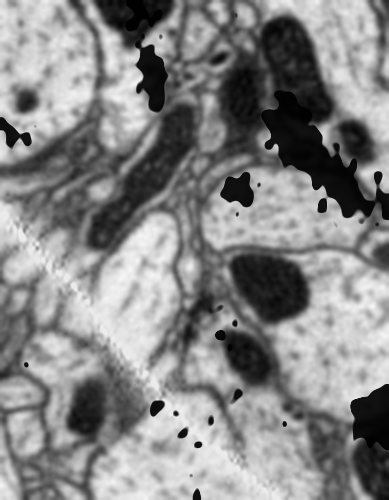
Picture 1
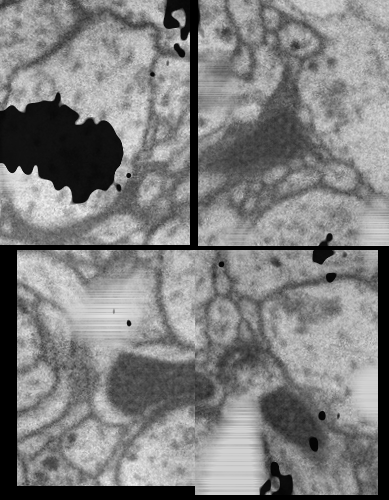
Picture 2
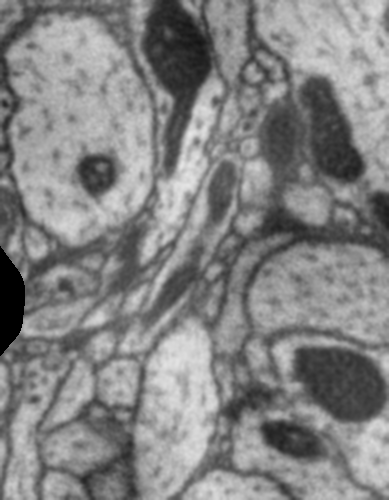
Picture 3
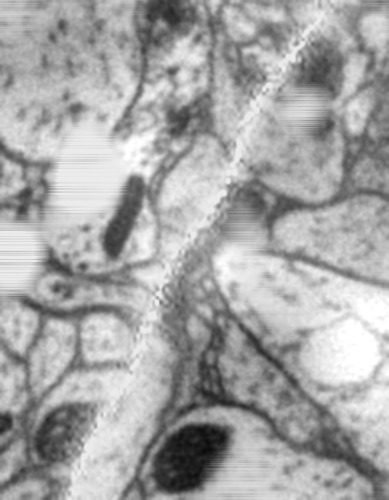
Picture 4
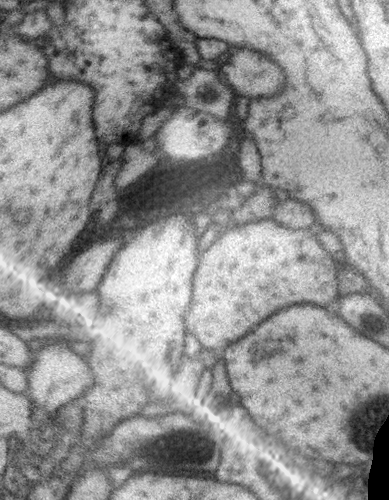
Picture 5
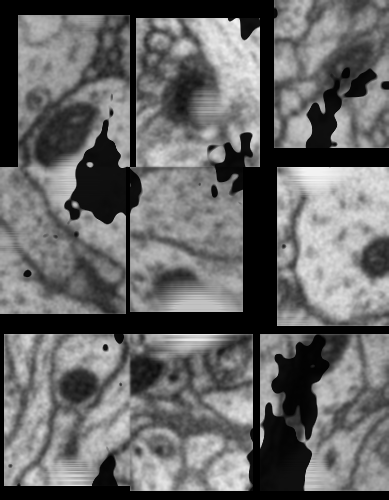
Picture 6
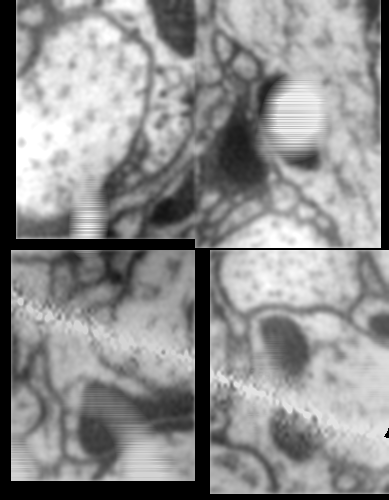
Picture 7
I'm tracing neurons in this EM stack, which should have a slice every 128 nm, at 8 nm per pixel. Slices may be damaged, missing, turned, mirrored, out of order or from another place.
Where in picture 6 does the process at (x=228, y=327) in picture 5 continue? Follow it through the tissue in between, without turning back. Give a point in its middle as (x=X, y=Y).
(x=212, y=209)

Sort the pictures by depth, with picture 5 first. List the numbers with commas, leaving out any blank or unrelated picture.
5, 2, 7, 1, 3, 6, 4

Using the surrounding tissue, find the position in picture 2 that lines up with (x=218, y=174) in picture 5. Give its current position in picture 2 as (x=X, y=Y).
(x=276, y=143)

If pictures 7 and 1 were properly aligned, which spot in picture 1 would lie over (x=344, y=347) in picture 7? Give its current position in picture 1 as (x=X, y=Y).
(x=339, y=276)

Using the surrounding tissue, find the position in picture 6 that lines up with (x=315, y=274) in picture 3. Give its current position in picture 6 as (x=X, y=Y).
(x=154, y=193)

